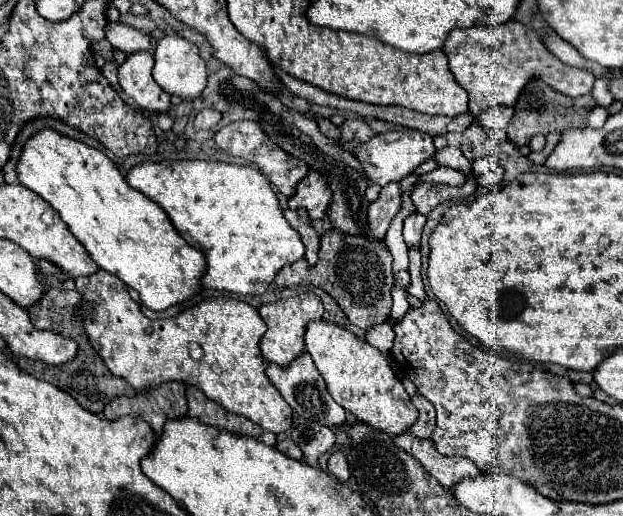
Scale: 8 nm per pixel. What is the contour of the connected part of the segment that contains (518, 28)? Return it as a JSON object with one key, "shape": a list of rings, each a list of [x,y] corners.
{"shape":[[[508,21],[504,25],[482,25],[470,29],[450,31],[442,51],[450,59],[450,71],[456,81],[470,95],[470,113],[480,115],[488,107],[508,105],[512,107],[522,91],[522,87],[532,79],[544,79],[552,89],[568,95],[580,97],[592,91],[592,73],[576,69],[558,61],[552,53],[544,49],[538,35],[518,21]]]}

